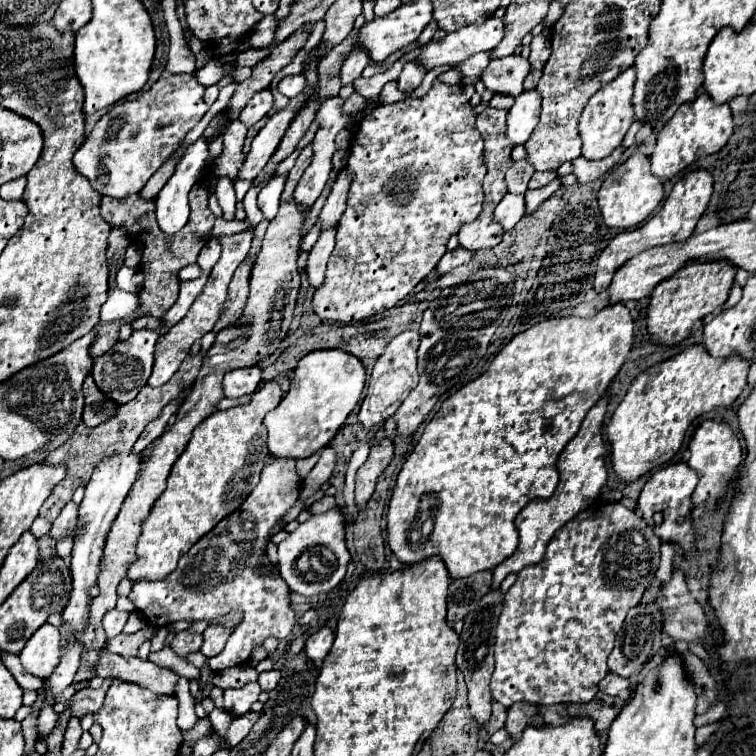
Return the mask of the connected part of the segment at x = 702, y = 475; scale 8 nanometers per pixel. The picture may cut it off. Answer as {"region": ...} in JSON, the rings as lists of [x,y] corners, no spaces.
{"region":[[[705,420],[693,434],[691,442],[689,442],[689,466],[699,474],[699,484],[693,492],[693,504],[701,504],[709,498],[723,498],[725,492],[729,490],[729,482],[737,470],[737,466],[741,464],[741,444],[737,440],[737,436],[733,434],[733,430],[725,424],[725,422],[713,422],[713,420]]]}

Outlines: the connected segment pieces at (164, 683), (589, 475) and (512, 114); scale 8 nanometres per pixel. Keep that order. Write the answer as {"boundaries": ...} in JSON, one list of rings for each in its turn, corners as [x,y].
{"boundaries":[[[[107,650],[99,654],[97,674],[101,678],[119,678],[125,682],[133,682],[163,696],[175,696],[175,686],[179,680],[175,672],[161,668],[149,660],[115,656]]],[[[603,396],[597,402],[597,406],[593,406],[593,410],[589,410],[589,414],[585,416],[577,436],[561,452],[559,462],[557,462],[559,486],[557,486],[555,494],[549,500],[529,502],[529,506],[523,508],[523,512],[515,518],[515,528],[519,530],[519,548],[517,548],[517,552],[511,558],[501,562],[493,570],[493,584],[491,584],[493,590],[501,586],[505,576],[509,576],[513,572],[521,572],[525,566],[537,564],[541,560],[541,556],[545,556],[545,546],[549,544],[553,534],[561,526],[571,522],[579,512],[587,510],[593,504],[593,500],[601,494],[601,488],[607,482],[605,444],[603,444],[603,438],[601,438],[601,424],[603,424],[605,410],[607,410],[607,396]]],[[[535,88],[525,90],[521,96],[515,98],[515,104],[507,114],[507,138],[511,138],[515,146],[525,144],[539,122],[539,114],[541,114],[541,94],[537,94]]]]}

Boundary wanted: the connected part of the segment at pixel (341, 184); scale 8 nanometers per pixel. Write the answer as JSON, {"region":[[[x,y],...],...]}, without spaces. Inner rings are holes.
{"region":[[[341,170],[341,174],[337,176],[337,180],[331,188],[331,194],[325,202],[325,208],[319,214],[317,224],[321,226],[321,230],[327,230],[327,228],[331,228],[333,224],[339,222],[341,214],[345,212],[345,202],[347,202],[347,192],[349,192],[351,180],[353,180],[353,174],[345,174],[345,170]]]}

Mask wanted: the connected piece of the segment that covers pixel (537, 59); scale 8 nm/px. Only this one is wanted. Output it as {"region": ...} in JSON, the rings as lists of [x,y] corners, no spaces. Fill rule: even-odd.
{"region":[[[545,30],[531,42],[531,56],[529,56],[531,70],[543,70],[545,62],[549,60],[549,54],[551,54],[551,42],[549,42],[549,30]]]}

